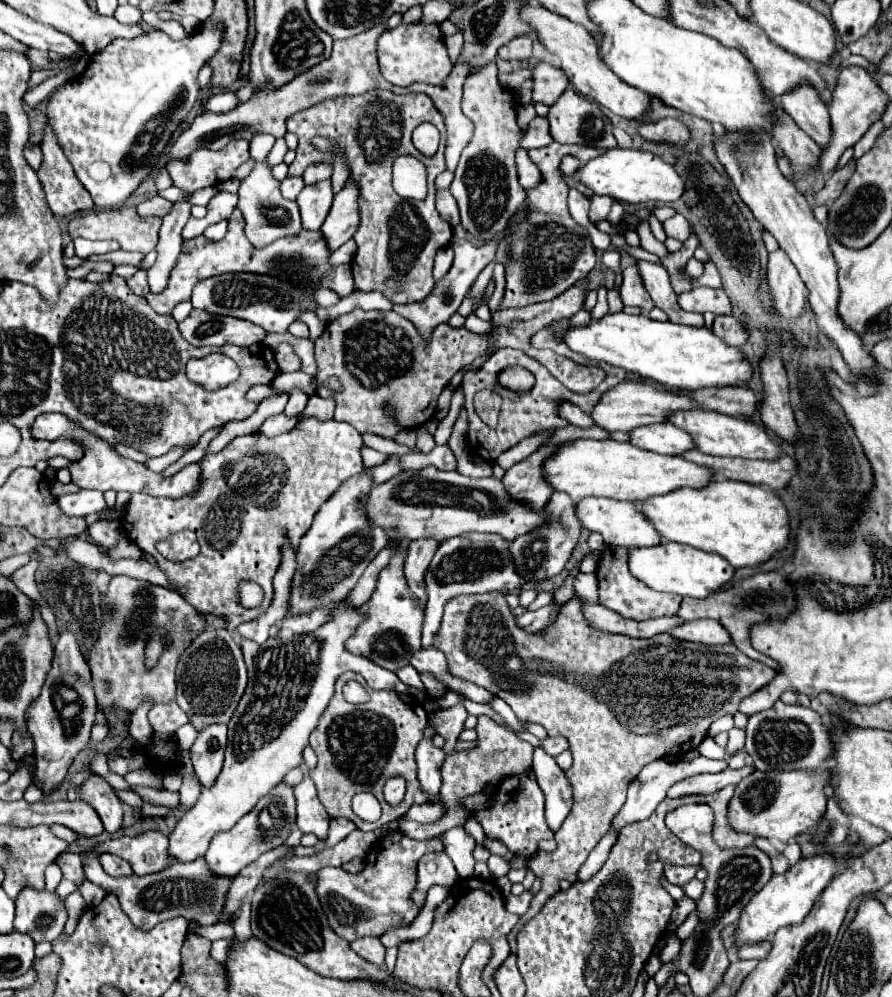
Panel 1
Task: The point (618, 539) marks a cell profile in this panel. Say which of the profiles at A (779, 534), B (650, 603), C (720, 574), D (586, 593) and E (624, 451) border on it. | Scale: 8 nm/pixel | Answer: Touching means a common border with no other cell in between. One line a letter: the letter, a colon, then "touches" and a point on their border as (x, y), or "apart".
A: touches (651, 524)
B: touches (619, 546)
C: touches (646, 546)
D: apart
E: touches (609, 498)

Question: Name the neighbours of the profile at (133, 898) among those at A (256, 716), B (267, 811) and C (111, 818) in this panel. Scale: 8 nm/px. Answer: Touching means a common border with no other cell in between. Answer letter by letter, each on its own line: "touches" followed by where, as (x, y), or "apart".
A: touches (188, 861)
B: touches (215, 873)
C: apart

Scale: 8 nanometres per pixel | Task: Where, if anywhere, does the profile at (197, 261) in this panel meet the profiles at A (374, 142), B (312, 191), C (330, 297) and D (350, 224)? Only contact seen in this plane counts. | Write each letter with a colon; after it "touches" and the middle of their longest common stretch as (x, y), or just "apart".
A: touches (352, 277)
B: touches (311, 229)
C: touches (330, 289)
D: touches (325, 241)

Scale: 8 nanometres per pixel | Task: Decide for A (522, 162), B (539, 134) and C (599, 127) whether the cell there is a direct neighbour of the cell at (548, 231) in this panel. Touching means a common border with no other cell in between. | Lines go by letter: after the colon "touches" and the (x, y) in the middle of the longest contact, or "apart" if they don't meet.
A: touches (537, 168)
B: touches (540, 147)
C: touches (579, 144)

